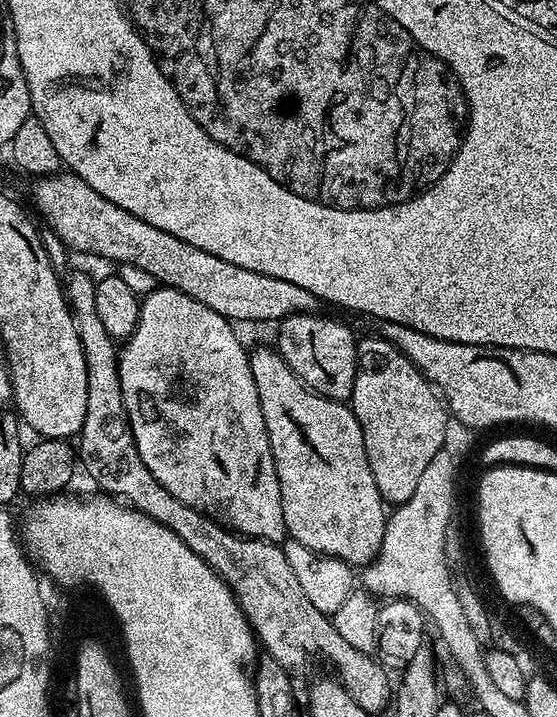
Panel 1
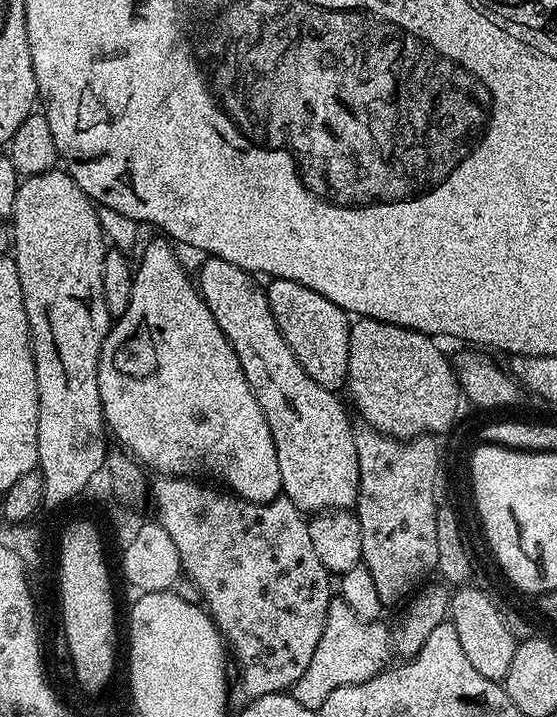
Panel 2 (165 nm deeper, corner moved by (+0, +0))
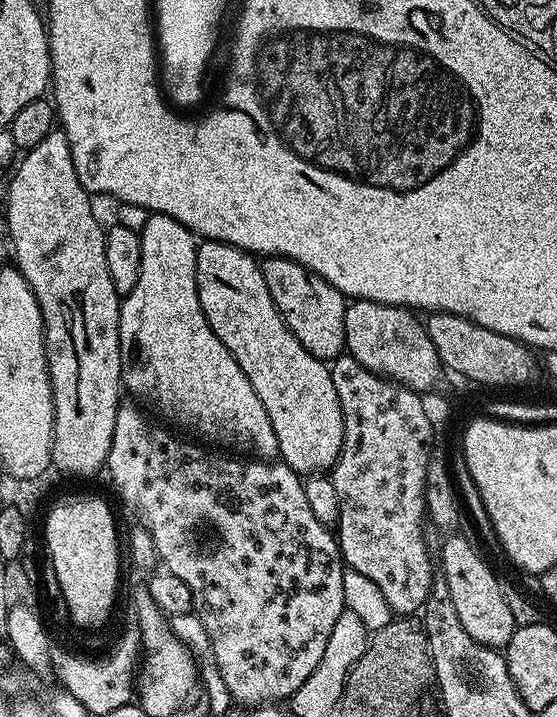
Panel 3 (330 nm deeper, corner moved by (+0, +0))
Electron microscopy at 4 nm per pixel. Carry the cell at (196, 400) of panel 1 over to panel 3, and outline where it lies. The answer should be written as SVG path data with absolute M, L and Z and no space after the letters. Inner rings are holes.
M152 214L147 219L144 228L139 229L142 242L142 270L138 270L138 283L134 285L134 290L130 290L130 294L120 301L120 379L123 391L127 395L129 392L137 400L133 400L137 405L143 406L145 409L153 408L162 419L169 420L169 422L164 422L171 425L173 429L179 430L197 441L207 442L209 445L217 444L217 446L212 446L220 450L227 450L232 454L243 454L248 458L269 462L275 461L278 456L278 438L274 438L274 426L270 426L270 414L266 414L266 406L262 406L262 398L258 398L254 386L250 386L250 378L246 378L246 374L242 374L242 366L238 366L238 362L234 362L230 350L226 350L226 346L222 346L218 334L214 334L214 330L202 310L202 302L198 298L198 286L196 285L197 237L186 226L182 226L182 222L169 216Z

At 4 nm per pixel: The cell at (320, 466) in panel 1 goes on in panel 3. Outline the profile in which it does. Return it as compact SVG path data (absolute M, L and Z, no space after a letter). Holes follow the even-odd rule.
M204 240L196 250L196 285L202 310L214 334L230 350L234 362L242 366L242 374L250 378L250 386L254 386L258 398L262 398L262 406L266 406L266 414L270 414L270 426L274 426L274 438L278 438L279 459L301 474L327 473L336 465L344 433L342 406L338 402L338 390L334 390L332 369L294 338L270 298L270 290L266 290L266 278L262 278L257 257L233 244Z

